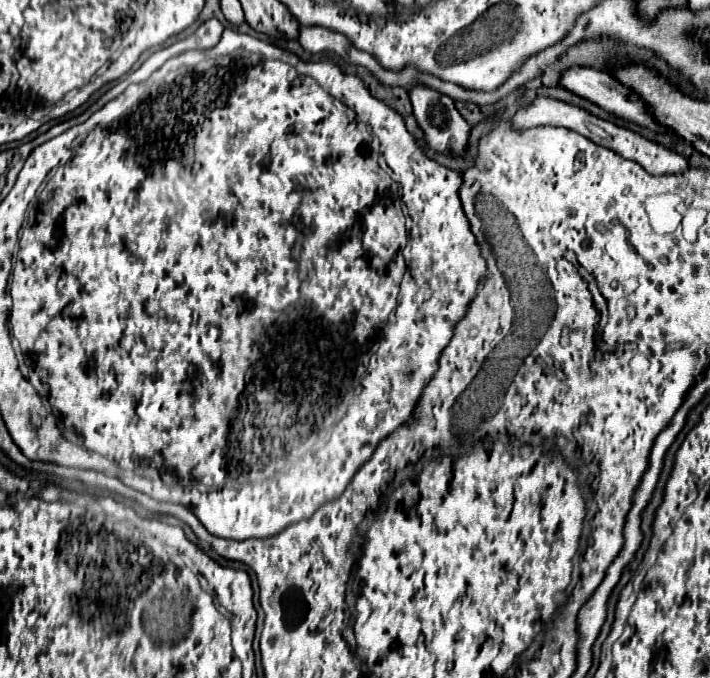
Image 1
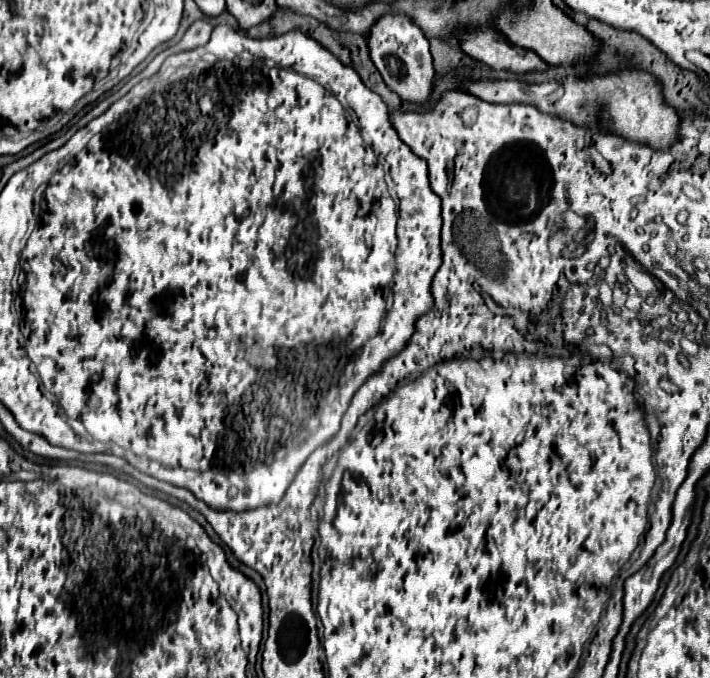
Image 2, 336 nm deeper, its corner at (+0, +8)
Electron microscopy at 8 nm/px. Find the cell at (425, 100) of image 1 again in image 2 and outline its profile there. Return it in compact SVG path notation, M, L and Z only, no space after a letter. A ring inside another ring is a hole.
M387 15L381 17L381 21L375 21L375 27L371 27L371 33L367 33L367 45L369 45L369 57L373 65L377 67L385 85L391 91L395 91L405 101L425 103L429 99L433 79L435 79L429 41L409 17Z

